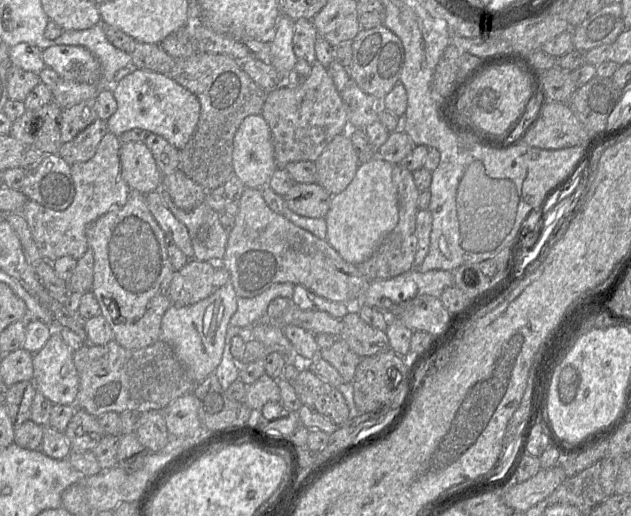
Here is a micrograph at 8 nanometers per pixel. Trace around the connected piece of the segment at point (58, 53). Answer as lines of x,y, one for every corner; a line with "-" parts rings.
56,45
42,50
46,66
52,68
61,79
80,83
97,83
100,63
85,47

